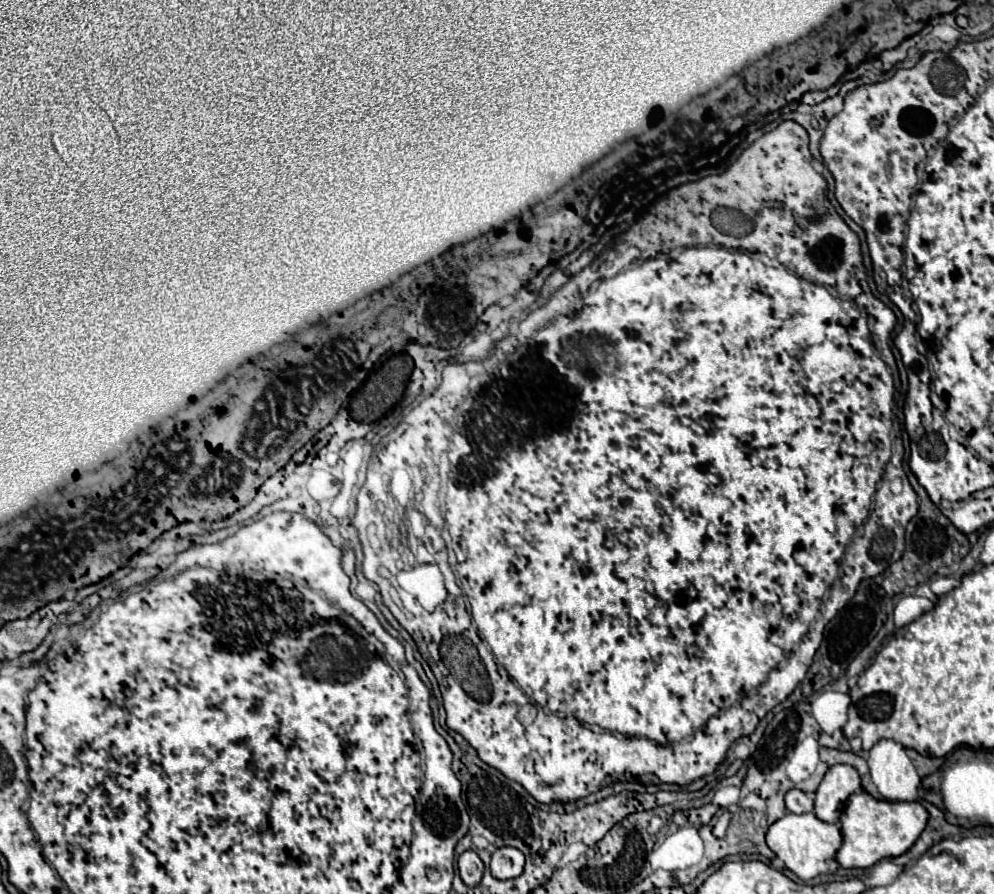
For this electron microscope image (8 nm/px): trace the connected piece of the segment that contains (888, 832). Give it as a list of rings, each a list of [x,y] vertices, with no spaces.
[[[866,791],[852,793],[840,817],[842,847],[836,853],[836,861],[840,867],[872,867],[884,857],[902,855],[914,845],[926,821],[928,811],[918,801],[884,801],[874,799]]]

